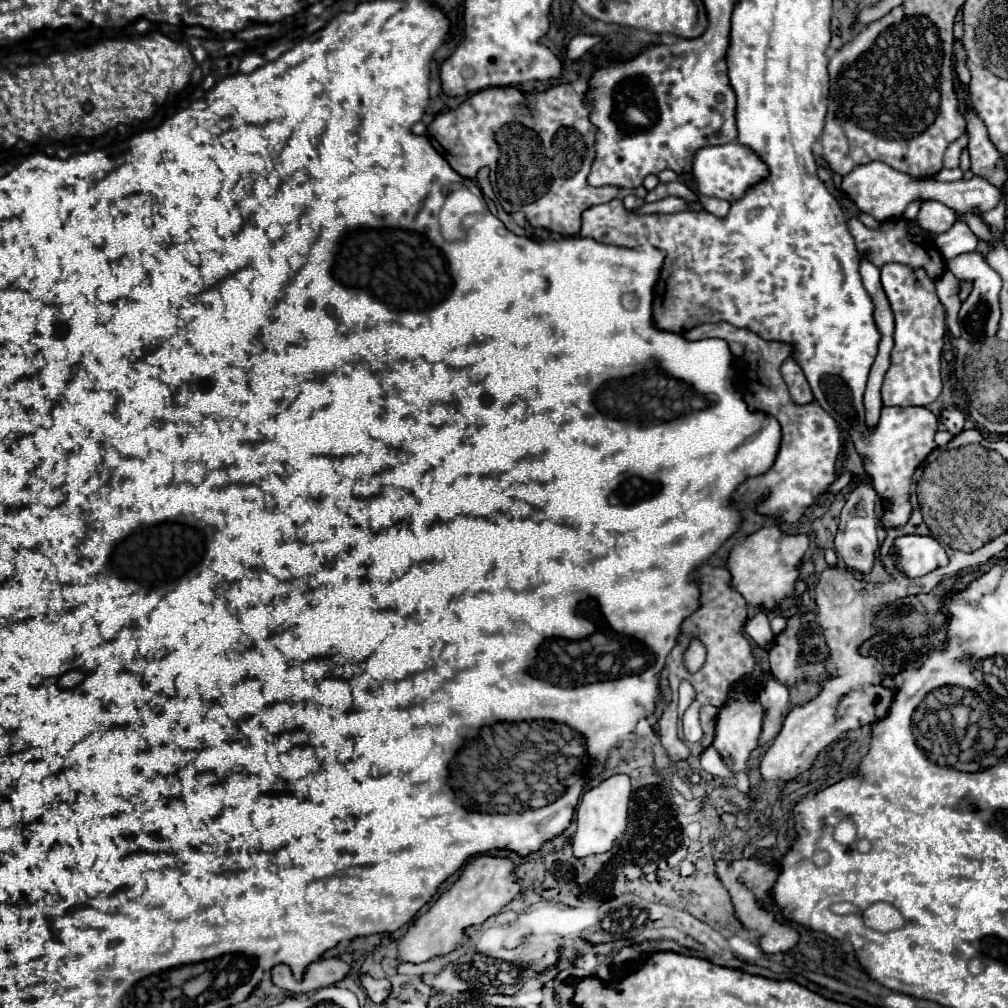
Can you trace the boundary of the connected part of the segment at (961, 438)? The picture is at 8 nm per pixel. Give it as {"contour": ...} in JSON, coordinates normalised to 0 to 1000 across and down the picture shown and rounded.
{"contour":[[[955,427],[949,433],[945,433],[945,437],[939,440],[939,444],[951,444],[951,442],[957,442],[957,440],[963,440],[963,438],[975,440],[977,435],[971,431],[971,427]]]}

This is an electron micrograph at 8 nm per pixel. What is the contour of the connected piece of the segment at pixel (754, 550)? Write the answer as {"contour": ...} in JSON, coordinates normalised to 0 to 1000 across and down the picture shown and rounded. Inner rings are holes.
{"contour":[[[759,522],[739,534],[739,538],[729,540],[721,554],[721,565],[725,567],[725,583],[729,583],[741,599],[769,603],[775,601],[779,591],[787,587],[791,575],[791,563],[795,552],[801,546],[803,534],[799,530],[781,532],[771,522]]]}

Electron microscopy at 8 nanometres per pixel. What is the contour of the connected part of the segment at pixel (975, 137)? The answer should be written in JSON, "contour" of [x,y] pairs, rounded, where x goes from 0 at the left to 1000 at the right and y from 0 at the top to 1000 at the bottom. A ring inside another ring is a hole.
{"contour":[[[959,111],[959,131],[961,131],[961,153],[963,153],[963,169],[979,177],[983,183],[993,185],[999,179],[997,167],[991,163],[993,153],[983,143],[977,123],[973,123],[967,111]]]}

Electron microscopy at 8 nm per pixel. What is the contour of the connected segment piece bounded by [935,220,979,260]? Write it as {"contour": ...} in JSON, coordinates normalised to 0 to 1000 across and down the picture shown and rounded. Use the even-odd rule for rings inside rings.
{"contour":[[[949,218],[941,230],[936,230],[928,236],[928,242],[930,246],[934,248],[936,256],[941,258],[945,254],[951,254],[955,250],[963,250],[969,246],[971,238],[969,234],[963,230],[963,226],[955,220],[955,218]]]}

